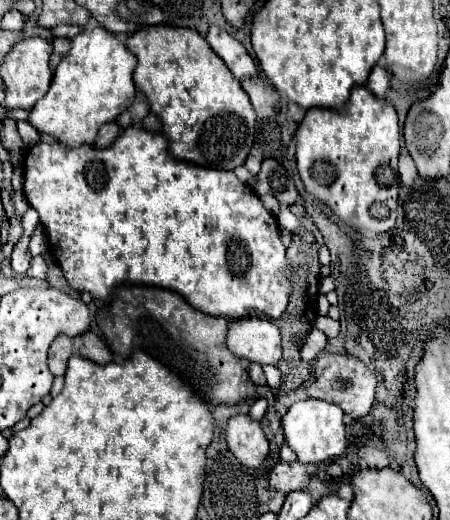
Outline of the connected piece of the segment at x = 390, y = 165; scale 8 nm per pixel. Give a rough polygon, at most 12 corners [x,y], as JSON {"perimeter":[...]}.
{"perimeter":[[364,86],[296,132],[306,192],[394,228],[400,124]]}

